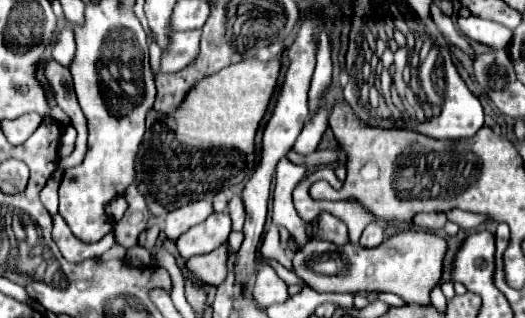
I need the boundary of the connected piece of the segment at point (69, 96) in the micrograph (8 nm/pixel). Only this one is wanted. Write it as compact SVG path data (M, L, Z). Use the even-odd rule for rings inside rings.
M47 61L45 63L45 77L53 89L53 95L55 95L55 101L57 105L65 111L65 115L71 119L71 125L75 127L77 131L77 141L75 141L75 151L63 159L59 165L69 169L69 167L75 167L83 161L85 157L85 151L87 151L87 119L79 107L79 101L77 101L77 95L73 91L73 77L71 77L71 71L63 65L59 65L57 61Z

